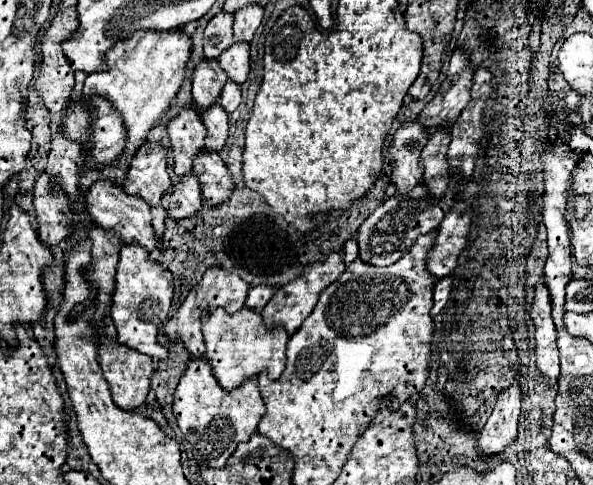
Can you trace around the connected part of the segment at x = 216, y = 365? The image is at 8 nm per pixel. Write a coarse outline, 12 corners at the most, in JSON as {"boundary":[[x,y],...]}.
{"boundary":[[257,311],[203,317],[207,361],[223,391],[285,369],[281,327]]}

